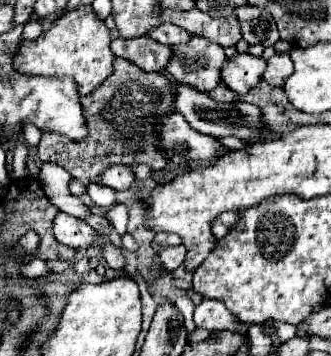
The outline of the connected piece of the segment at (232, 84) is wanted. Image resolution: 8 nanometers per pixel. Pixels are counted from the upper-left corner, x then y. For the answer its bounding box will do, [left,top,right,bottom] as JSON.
[221,52,265,94]

